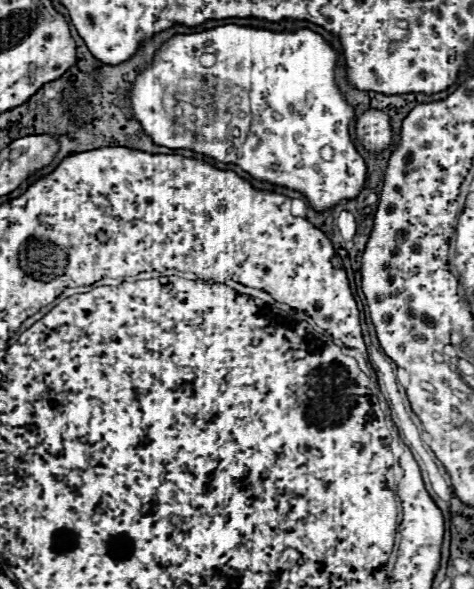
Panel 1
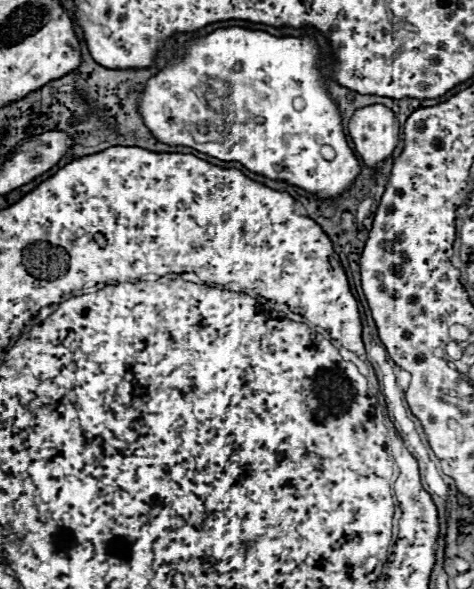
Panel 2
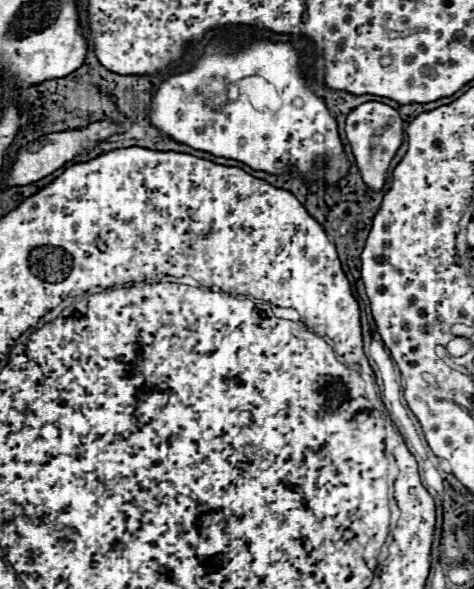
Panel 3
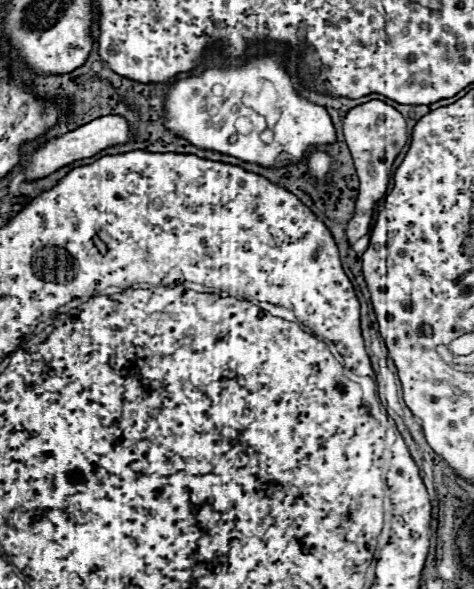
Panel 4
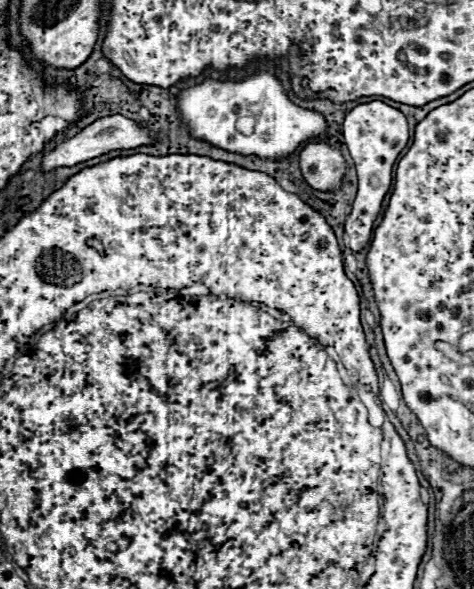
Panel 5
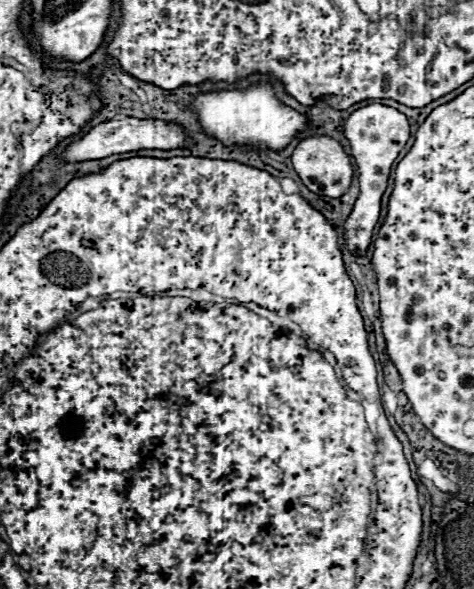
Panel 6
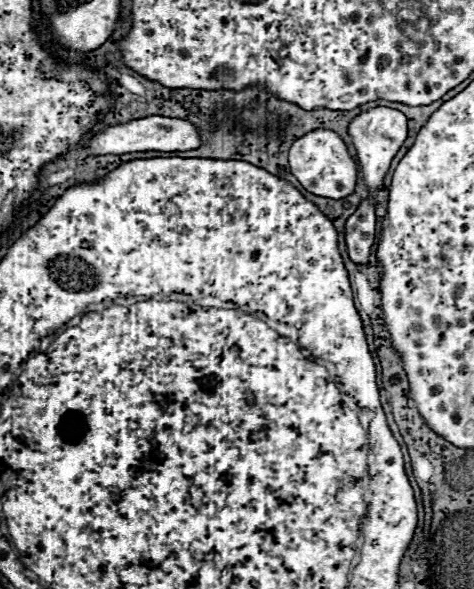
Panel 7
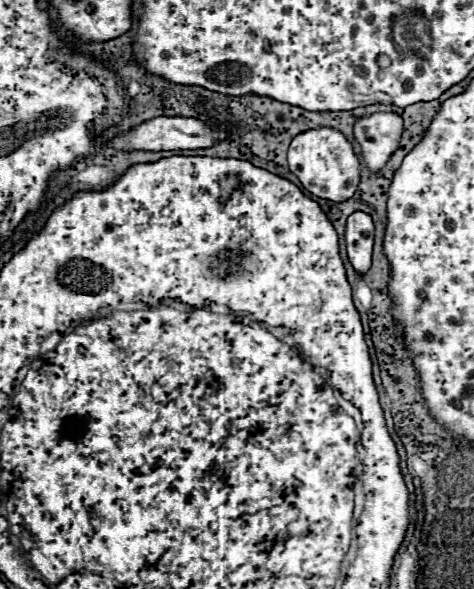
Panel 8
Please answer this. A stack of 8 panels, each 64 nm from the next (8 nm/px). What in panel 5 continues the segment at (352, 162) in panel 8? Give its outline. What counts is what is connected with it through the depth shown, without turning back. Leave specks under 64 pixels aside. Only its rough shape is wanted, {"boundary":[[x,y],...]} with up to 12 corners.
{"boundary":[[304,144],[296,158],[306,184],[336,192],[348,174],[340,148]]}

